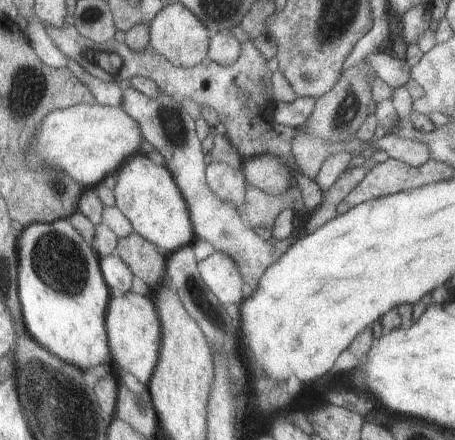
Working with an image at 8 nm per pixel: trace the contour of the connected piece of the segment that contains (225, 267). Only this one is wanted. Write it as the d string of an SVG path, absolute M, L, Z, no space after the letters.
M213 252L209 258L197 262L197 268L207 288L217 296L217 300L223 306L239 304L243 300L241 298L243 278L229 254Z

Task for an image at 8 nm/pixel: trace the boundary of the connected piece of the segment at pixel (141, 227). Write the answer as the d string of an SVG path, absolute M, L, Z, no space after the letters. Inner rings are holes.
M137 154L119 170L115 186L117 206L135 226L135 234L141 234L145 240L163 248L169 254L189 246L195 232L191 230L191 214L187 214L189 208L185 206L187 200L183 200L185 196L179 194L173 180L175 178L171 178L165 166L155 166L145 154Z

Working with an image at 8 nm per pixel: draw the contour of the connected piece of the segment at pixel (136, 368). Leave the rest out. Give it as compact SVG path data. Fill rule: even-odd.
M129 292L127 296L123 294L113 296L109 316L107 316L107 330L109 330L111 350L113 350L113 364L117 364L121 372L131 372L139 382L147 386L159 364L157 354L161 344L161 336L159 336L161 326L159 326L159 318L153 302L147 296L133 294L133 292Z

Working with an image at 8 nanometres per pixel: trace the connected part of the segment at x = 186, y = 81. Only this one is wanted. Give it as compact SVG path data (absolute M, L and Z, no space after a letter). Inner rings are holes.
M47 26L47 34L53 40L53 44L63 52L67 58L75 58L87 72L93 76L105 80L105 82L117 82L117 84L129 84L135 76L151 78L159 90L167 96L173 96L177 100L189 98L197 106L209 106L219 116L219 122L225 126L225 138L231 142L231 146L239 152L241 158L247 156L275 156L281 160L283 166L291 172L295 164L295 156L291 152L291 142L299 134L299 128L289 128L275 124L273 120L273 92L271 92L271 74L267 68L267 60L261 56L261 52L251 44L241 44L241 54L231 66L219 66L211 60L203 60L195 68L177 68L169 60L165 60L161 54L155 54L151 50L135 52L125 42L109 40L105 44L93 42L91 38L83 36L77 26L65 26L63 30L57 26ZM115 52L123 58L121 70L113 70L109 64L109 54Z

